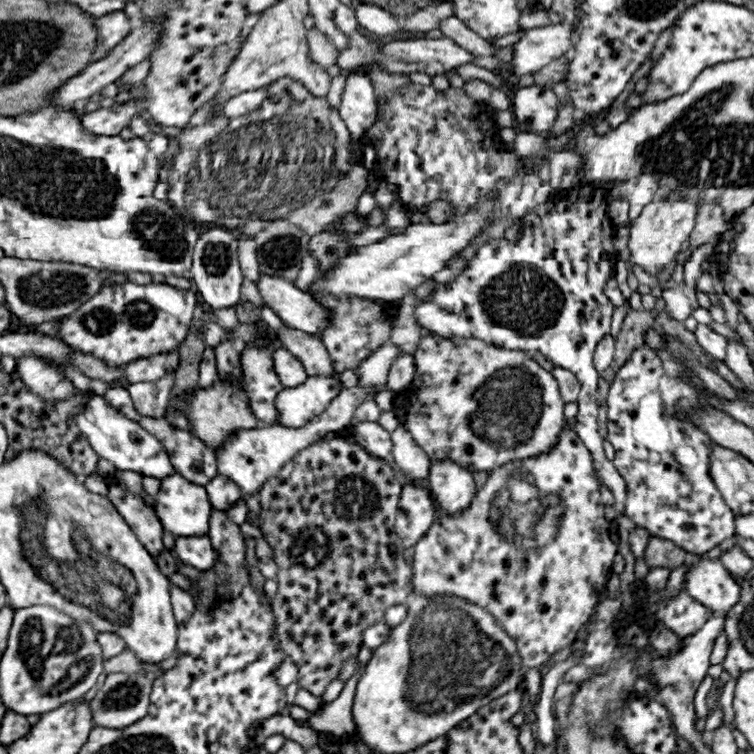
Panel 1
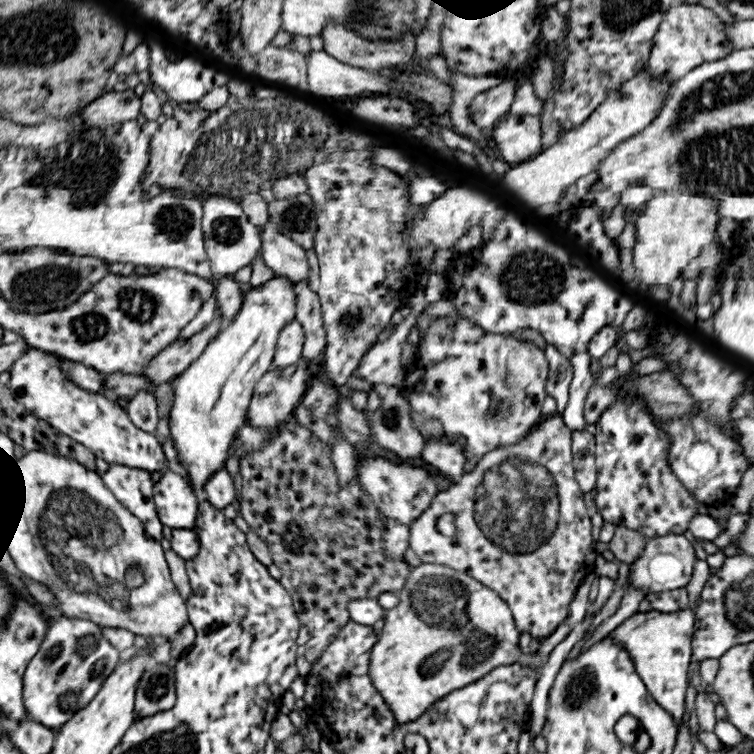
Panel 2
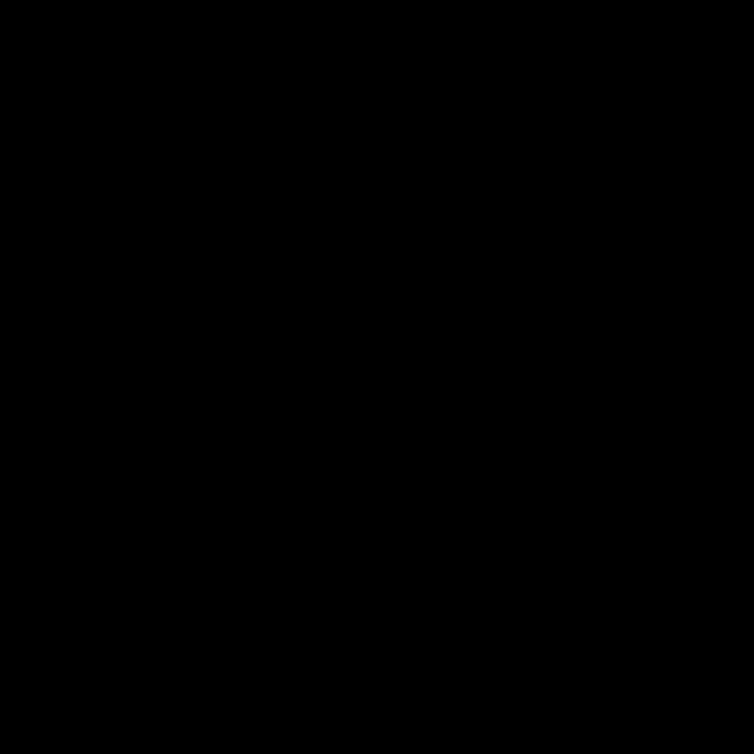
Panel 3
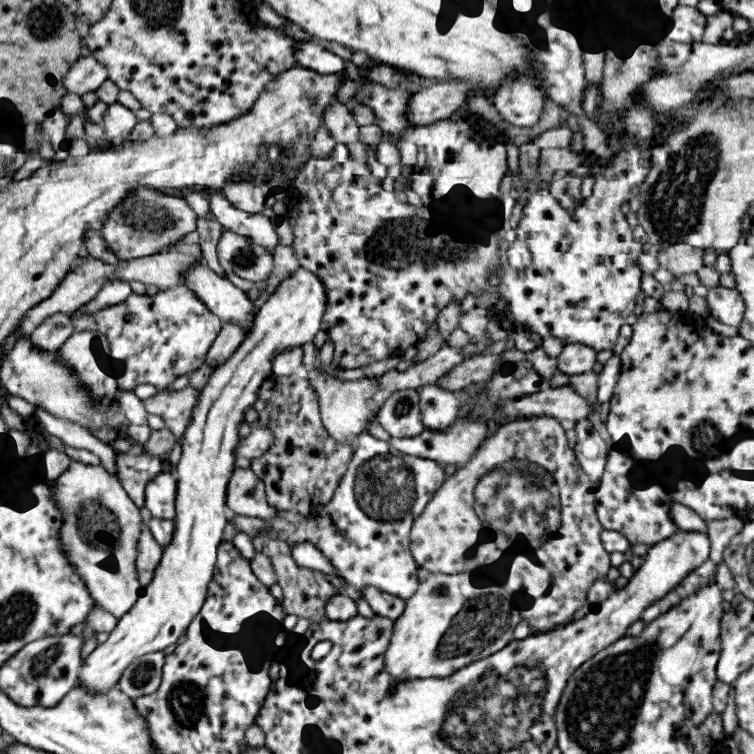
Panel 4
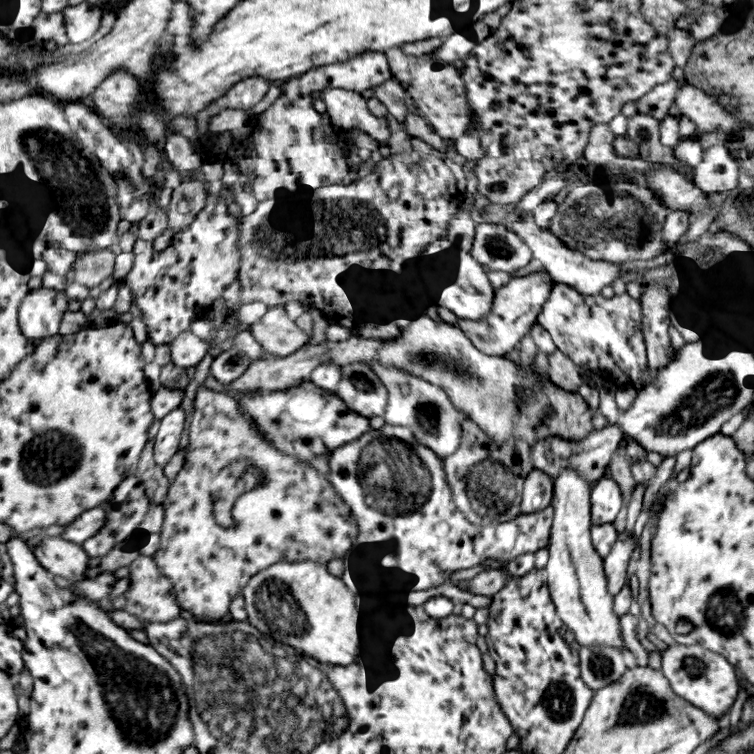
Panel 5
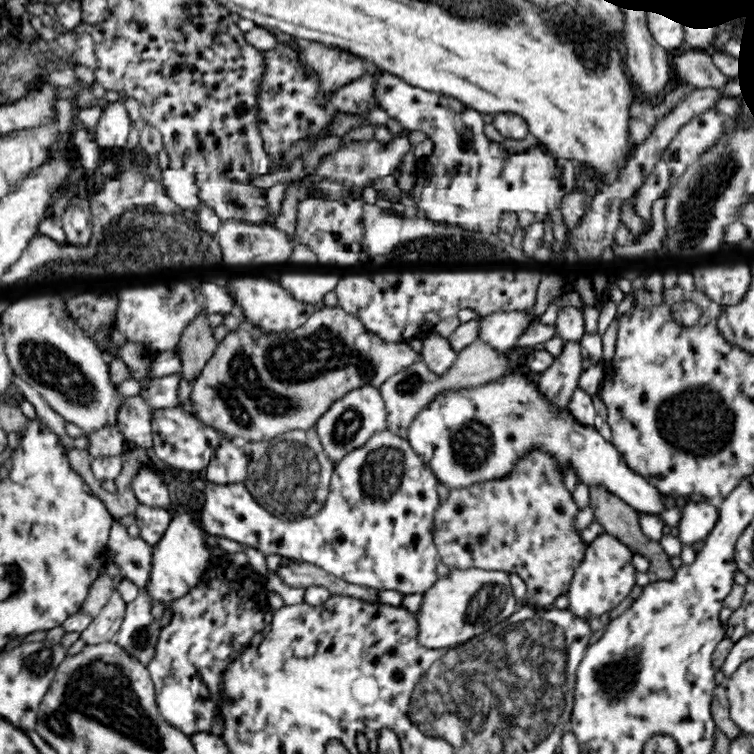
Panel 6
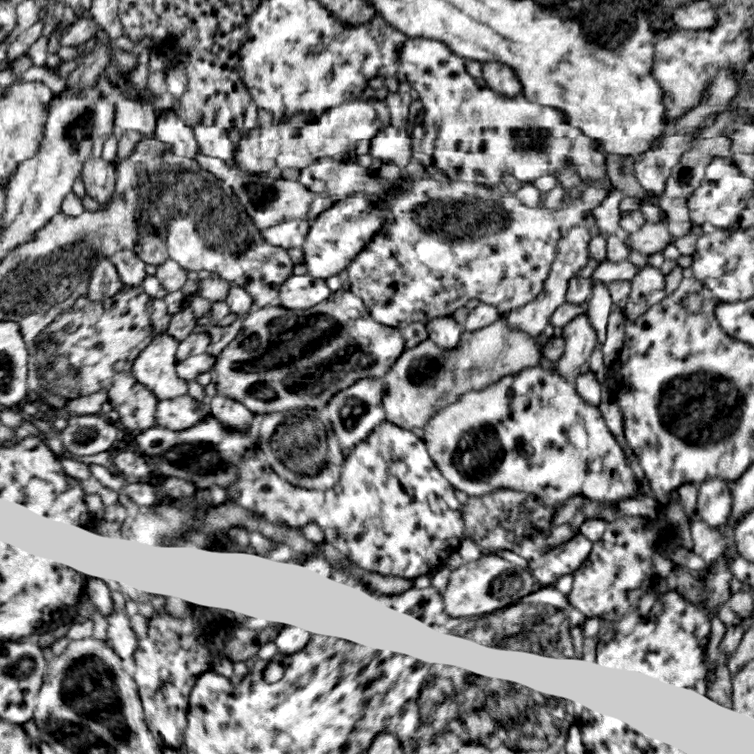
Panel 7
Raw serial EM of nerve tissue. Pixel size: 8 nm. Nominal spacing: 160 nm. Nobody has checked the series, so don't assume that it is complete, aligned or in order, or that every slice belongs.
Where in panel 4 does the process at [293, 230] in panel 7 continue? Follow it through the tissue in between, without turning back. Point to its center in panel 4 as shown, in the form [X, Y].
[237, 256]

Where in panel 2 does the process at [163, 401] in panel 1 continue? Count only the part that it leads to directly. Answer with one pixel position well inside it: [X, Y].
[143, 409]

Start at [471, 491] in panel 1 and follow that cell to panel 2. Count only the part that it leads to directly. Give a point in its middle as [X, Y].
[446, 459]

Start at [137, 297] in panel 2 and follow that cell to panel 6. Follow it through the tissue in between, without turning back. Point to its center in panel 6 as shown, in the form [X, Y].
[155, 314]

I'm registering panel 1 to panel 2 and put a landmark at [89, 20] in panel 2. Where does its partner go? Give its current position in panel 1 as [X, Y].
[46, 50]

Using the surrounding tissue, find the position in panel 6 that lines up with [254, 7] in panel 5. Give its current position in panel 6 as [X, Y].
[509, 36]

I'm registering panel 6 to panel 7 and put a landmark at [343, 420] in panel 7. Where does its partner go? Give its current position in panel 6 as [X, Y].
[330, 448]

